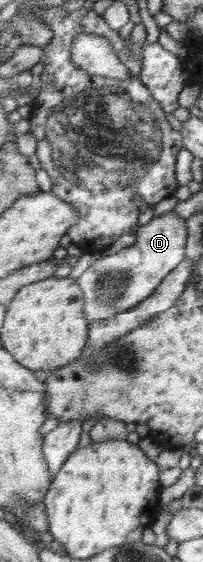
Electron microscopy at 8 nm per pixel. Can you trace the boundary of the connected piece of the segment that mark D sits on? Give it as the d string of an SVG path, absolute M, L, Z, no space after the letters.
M174 211L153 216L145 226L136 229L136 240L130 247L96 259L75 280L85 296L85 317L88 322L108 319L128 311L145 300L162 279L184 259L186 229Z

